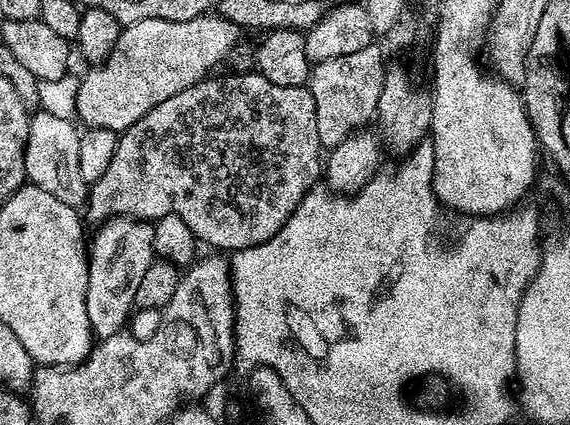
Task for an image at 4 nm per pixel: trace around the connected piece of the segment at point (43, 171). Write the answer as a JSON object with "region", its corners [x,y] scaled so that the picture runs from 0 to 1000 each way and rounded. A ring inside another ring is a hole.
{"region":[[[67,259],[53,273],[49,325],[46,327],[46,360],[42,391],[46,421],[63,435],[91,466],[105,466],[119,485],[142,492],[149,482],[154,438],[147,419],[140,419],[140,334],[142,318],[130,313],[132,285],[98,278],[96,271]]]}

